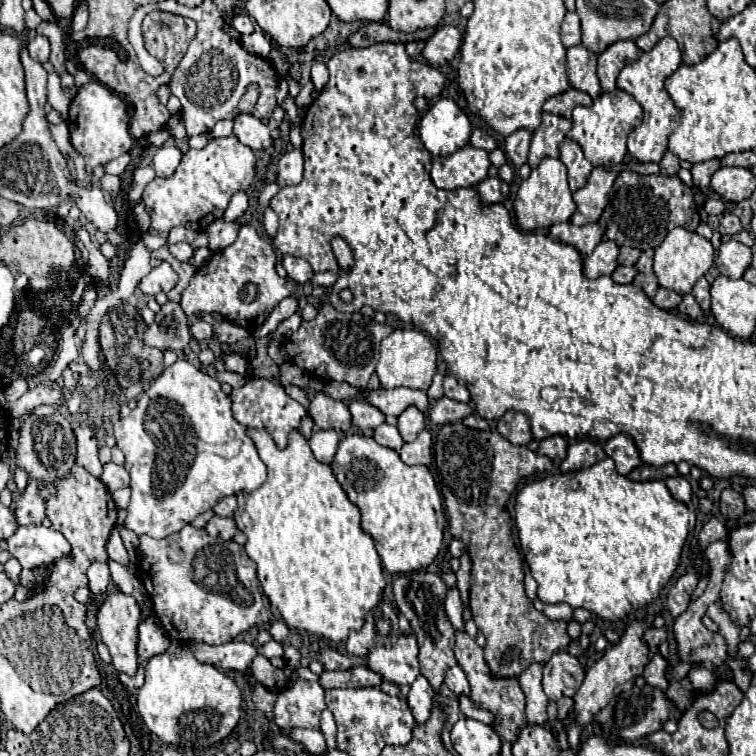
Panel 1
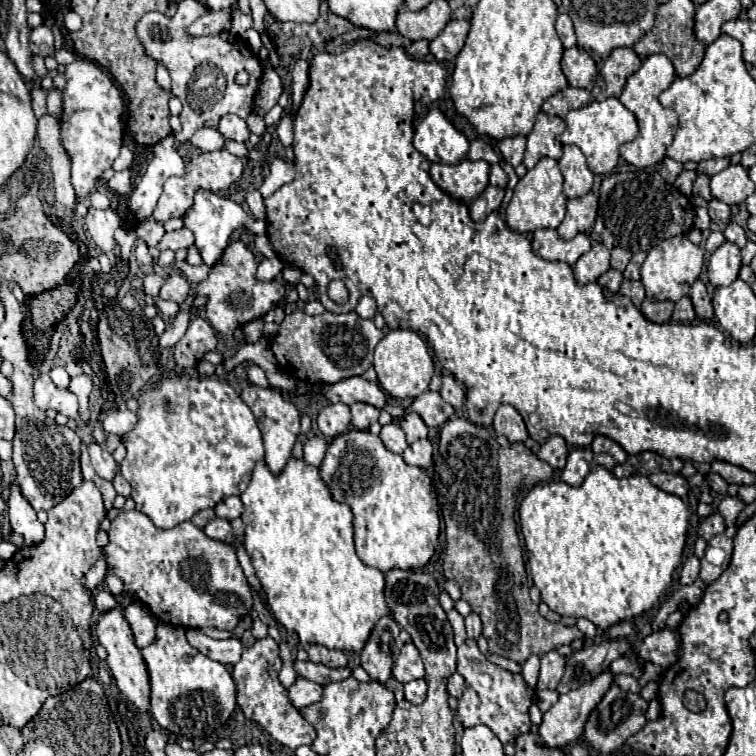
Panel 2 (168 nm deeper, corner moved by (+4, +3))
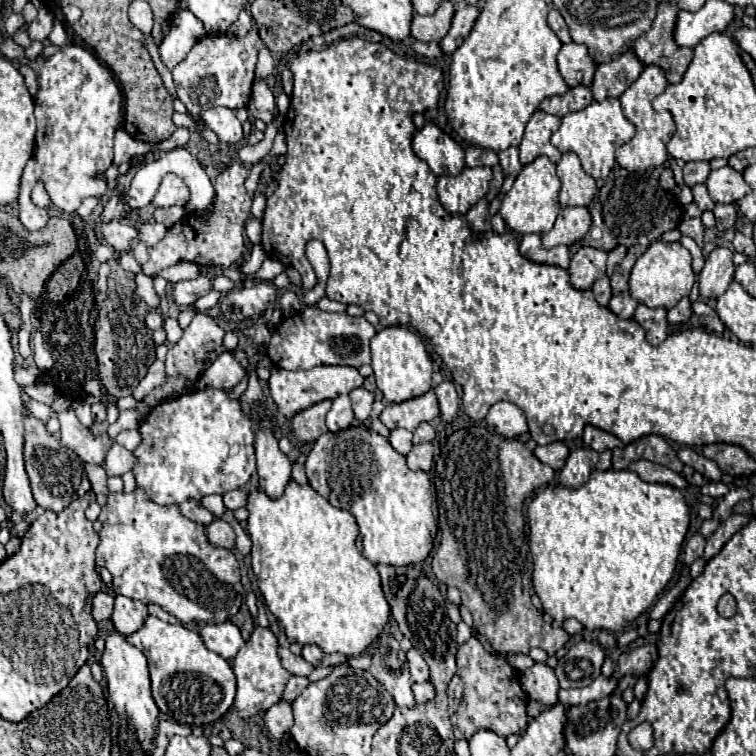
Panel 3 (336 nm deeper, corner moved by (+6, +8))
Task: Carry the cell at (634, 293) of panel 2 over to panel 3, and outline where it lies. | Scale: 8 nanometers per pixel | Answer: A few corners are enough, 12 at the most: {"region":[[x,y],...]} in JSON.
{"region":[[630,292],[614,294],[608,306],[620,318],[632,318],[638,302]]}

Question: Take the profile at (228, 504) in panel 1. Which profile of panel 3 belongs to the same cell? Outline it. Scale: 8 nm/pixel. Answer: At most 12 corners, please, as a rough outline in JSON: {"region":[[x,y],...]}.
{"region":[[246,490],[224,494],[224,506],[238,510],[246,504]]}

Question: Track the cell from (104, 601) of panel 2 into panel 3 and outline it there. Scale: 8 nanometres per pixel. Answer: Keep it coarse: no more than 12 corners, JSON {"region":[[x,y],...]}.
{"region":[[108,592],[94,594],[92,618],[108,620],[114,610],[114,596]]}

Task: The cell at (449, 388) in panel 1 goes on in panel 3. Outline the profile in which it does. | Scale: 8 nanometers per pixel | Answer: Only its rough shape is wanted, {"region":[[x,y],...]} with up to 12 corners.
{"region":[[452,382],[434,388],[442,422],[454,420],[460,398]]}

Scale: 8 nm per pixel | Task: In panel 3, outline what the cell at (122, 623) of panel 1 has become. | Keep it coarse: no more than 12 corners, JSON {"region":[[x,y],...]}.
{"region":[[116,630],[102,668],[114,708],[154,748],[158,706],[146,656]]}

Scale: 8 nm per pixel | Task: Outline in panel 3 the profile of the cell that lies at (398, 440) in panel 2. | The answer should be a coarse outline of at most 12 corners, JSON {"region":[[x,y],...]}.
{"region":[[390,430],[388,442],[400,454],[412,448],[412,432]]}

